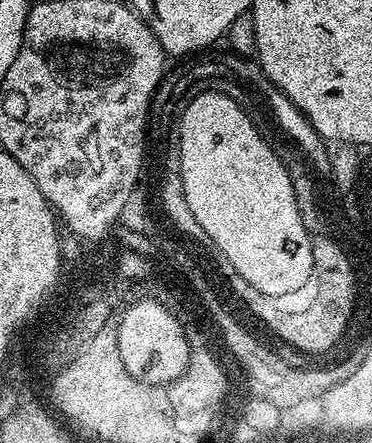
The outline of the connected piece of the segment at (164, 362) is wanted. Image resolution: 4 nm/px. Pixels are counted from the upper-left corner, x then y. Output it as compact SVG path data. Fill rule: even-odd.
M141 303L141 307L130 307L122 310L121 322L118 325L119 355L123 359L123 365L131 377L139 382L152 385L172 385L181 378L188 368L190 338L182 320L175 316L166 307L153 307L153 303Z

